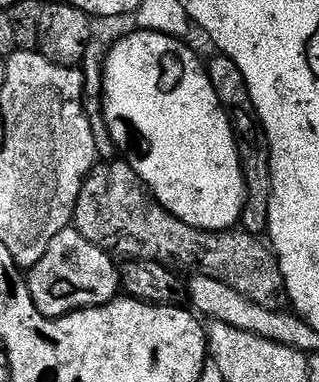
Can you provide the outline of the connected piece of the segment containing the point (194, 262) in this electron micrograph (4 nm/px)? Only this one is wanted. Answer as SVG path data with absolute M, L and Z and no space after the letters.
M117 159L113 165L97 164L88 174L78 195L74 227L83 237L117 258L157 261L181 270L193 269L193 274L217 277L222 283L234 287L238 295L254 299L258 307L281 311L289 308L280 260L257 234L236 227L223 231L195 229L182 223L182 219L170 215L170 211L158 204L142 179L123 159Z

